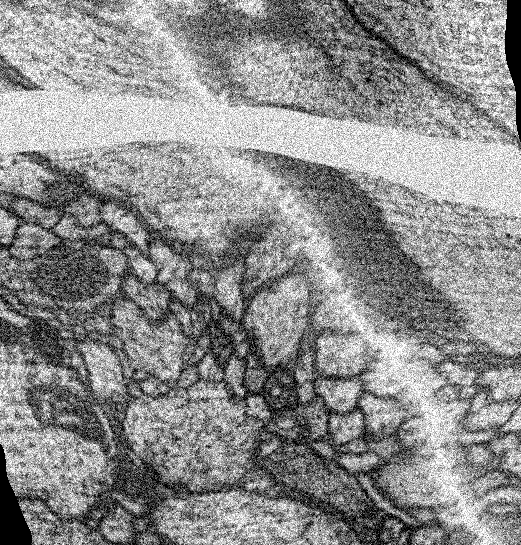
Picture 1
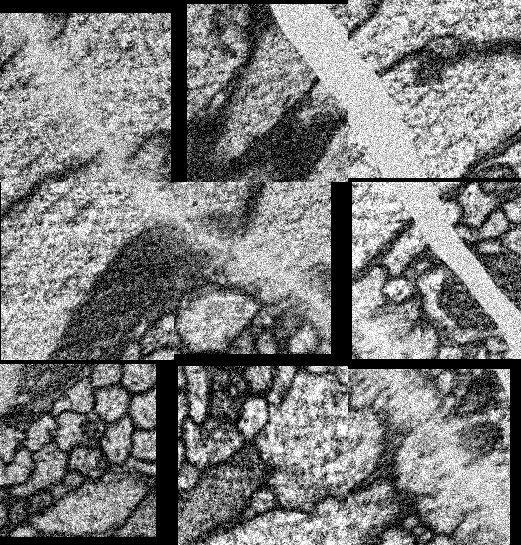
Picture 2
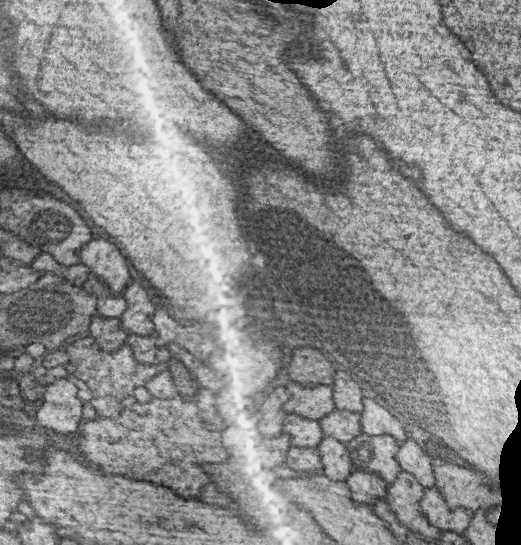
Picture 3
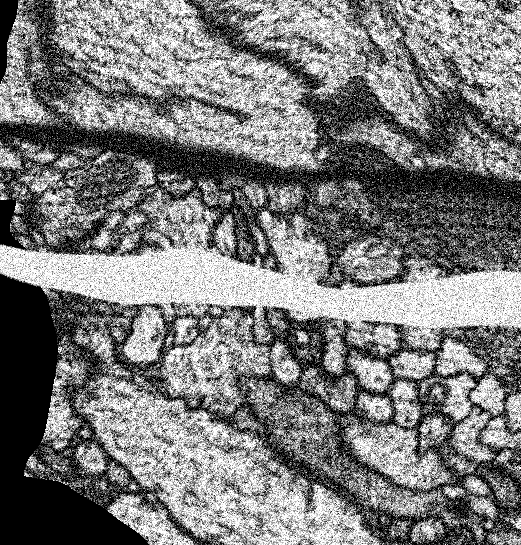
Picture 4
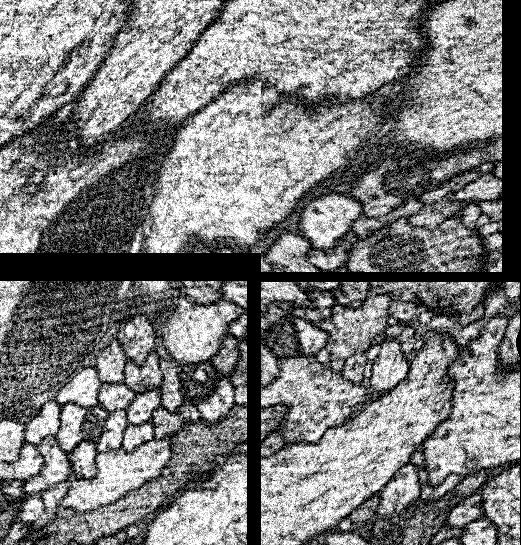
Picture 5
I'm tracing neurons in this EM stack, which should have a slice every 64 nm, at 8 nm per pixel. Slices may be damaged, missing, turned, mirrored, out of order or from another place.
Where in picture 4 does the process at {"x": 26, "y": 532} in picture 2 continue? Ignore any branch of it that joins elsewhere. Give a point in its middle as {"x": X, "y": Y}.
{"x": 475, "y": 485}

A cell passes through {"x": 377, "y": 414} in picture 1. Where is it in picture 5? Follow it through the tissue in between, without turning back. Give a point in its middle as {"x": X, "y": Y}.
{"x": 111, "y": 437}

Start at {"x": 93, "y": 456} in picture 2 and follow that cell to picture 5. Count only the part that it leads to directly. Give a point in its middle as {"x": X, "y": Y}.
{"x": 83, "y": 459}

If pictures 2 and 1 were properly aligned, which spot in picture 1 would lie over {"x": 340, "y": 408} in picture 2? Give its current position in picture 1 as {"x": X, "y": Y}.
{"x": 183, "y": 406}

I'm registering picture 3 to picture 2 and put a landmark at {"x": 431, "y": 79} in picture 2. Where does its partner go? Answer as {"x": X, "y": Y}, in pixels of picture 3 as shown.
{"x": 131, "y": 130}

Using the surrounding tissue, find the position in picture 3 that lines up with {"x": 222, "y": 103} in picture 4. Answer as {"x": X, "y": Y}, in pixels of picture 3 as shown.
{"x": 198, "y": 135}

